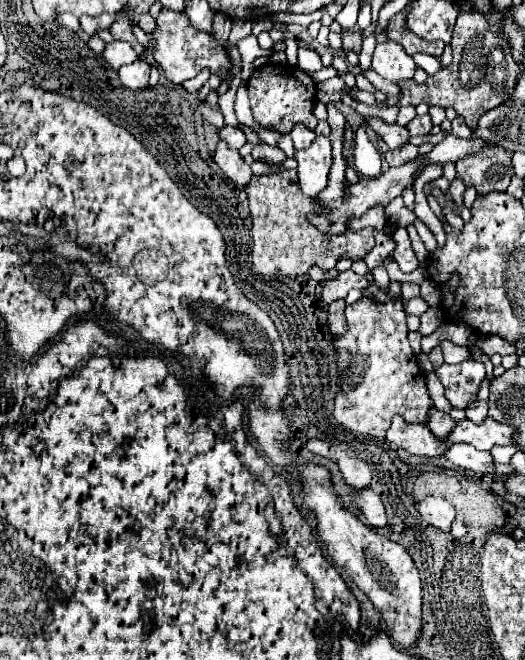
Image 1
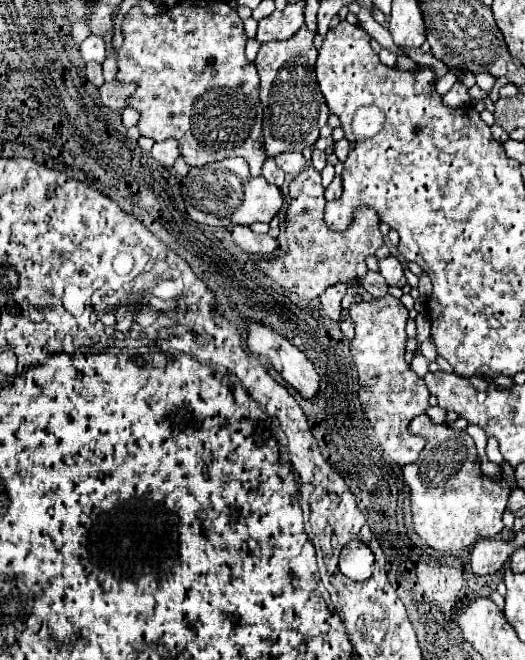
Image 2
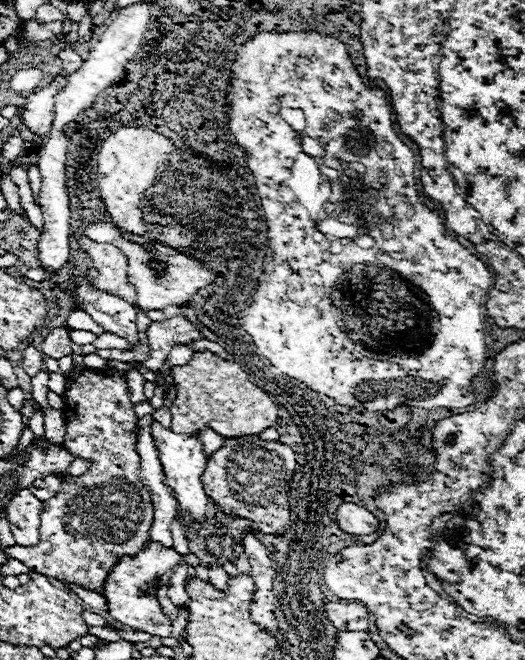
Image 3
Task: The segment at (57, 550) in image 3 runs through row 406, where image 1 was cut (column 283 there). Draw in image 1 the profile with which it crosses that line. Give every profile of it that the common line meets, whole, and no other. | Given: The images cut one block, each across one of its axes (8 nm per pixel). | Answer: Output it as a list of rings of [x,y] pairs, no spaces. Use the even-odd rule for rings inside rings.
[[[264,64],[252,72],[248,80],[248,96],[250,96],[254,120],[266,126],[268,130],[286,134],[292,130],[296,122],[306,124],[310,130],[314,130],[318,124],[318,120],[312,114],[314,102],[316,102],[316,84],[302,70],[292,70],[292,68],[276,66],[276,64]]]

